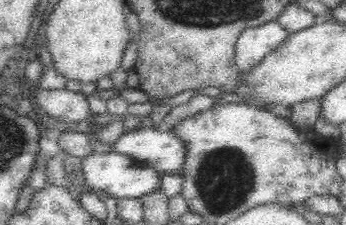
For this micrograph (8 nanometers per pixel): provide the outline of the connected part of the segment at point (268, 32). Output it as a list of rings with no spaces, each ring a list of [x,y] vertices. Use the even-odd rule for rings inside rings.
[[[279,20],[249,27],[241,33],[236,43],[235,63],[240,71],[249,71],[254,65],[264,59],[265,55],[275,51],[287,37],[289,31]]]

